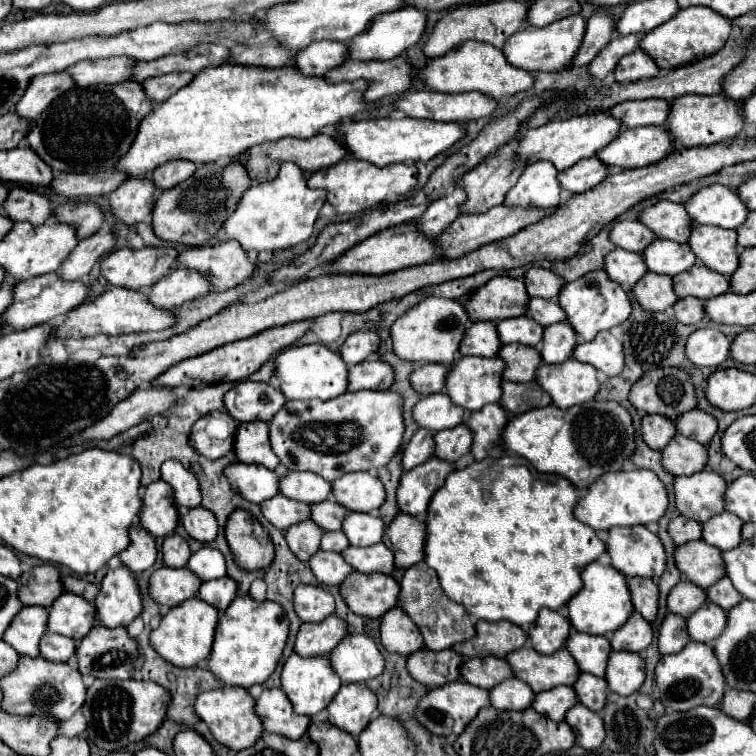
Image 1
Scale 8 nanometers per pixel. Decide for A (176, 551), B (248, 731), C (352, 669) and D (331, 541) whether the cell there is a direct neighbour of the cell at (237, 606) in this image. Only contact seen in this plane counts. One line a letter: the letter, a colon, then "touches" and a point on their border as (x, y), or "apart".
A: apart
B: touches (234, 685)
C: apart
D: apart

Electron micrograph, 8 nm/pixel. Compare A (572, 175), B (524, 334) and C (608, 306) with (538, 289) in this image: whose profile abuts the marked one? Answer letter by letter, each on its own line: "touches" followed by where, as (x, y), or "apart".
A: apart
B: apart
C: touches (559, 291)

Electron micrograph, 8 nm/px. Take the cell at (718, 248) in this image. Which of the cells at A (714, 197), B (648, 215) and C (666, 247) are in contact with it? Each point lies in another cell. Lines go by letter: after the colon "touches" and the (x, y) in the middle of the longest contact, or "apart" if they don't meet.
A: touches (714, 225)
B: touches (689, 233)
C: touches (692, 251)

